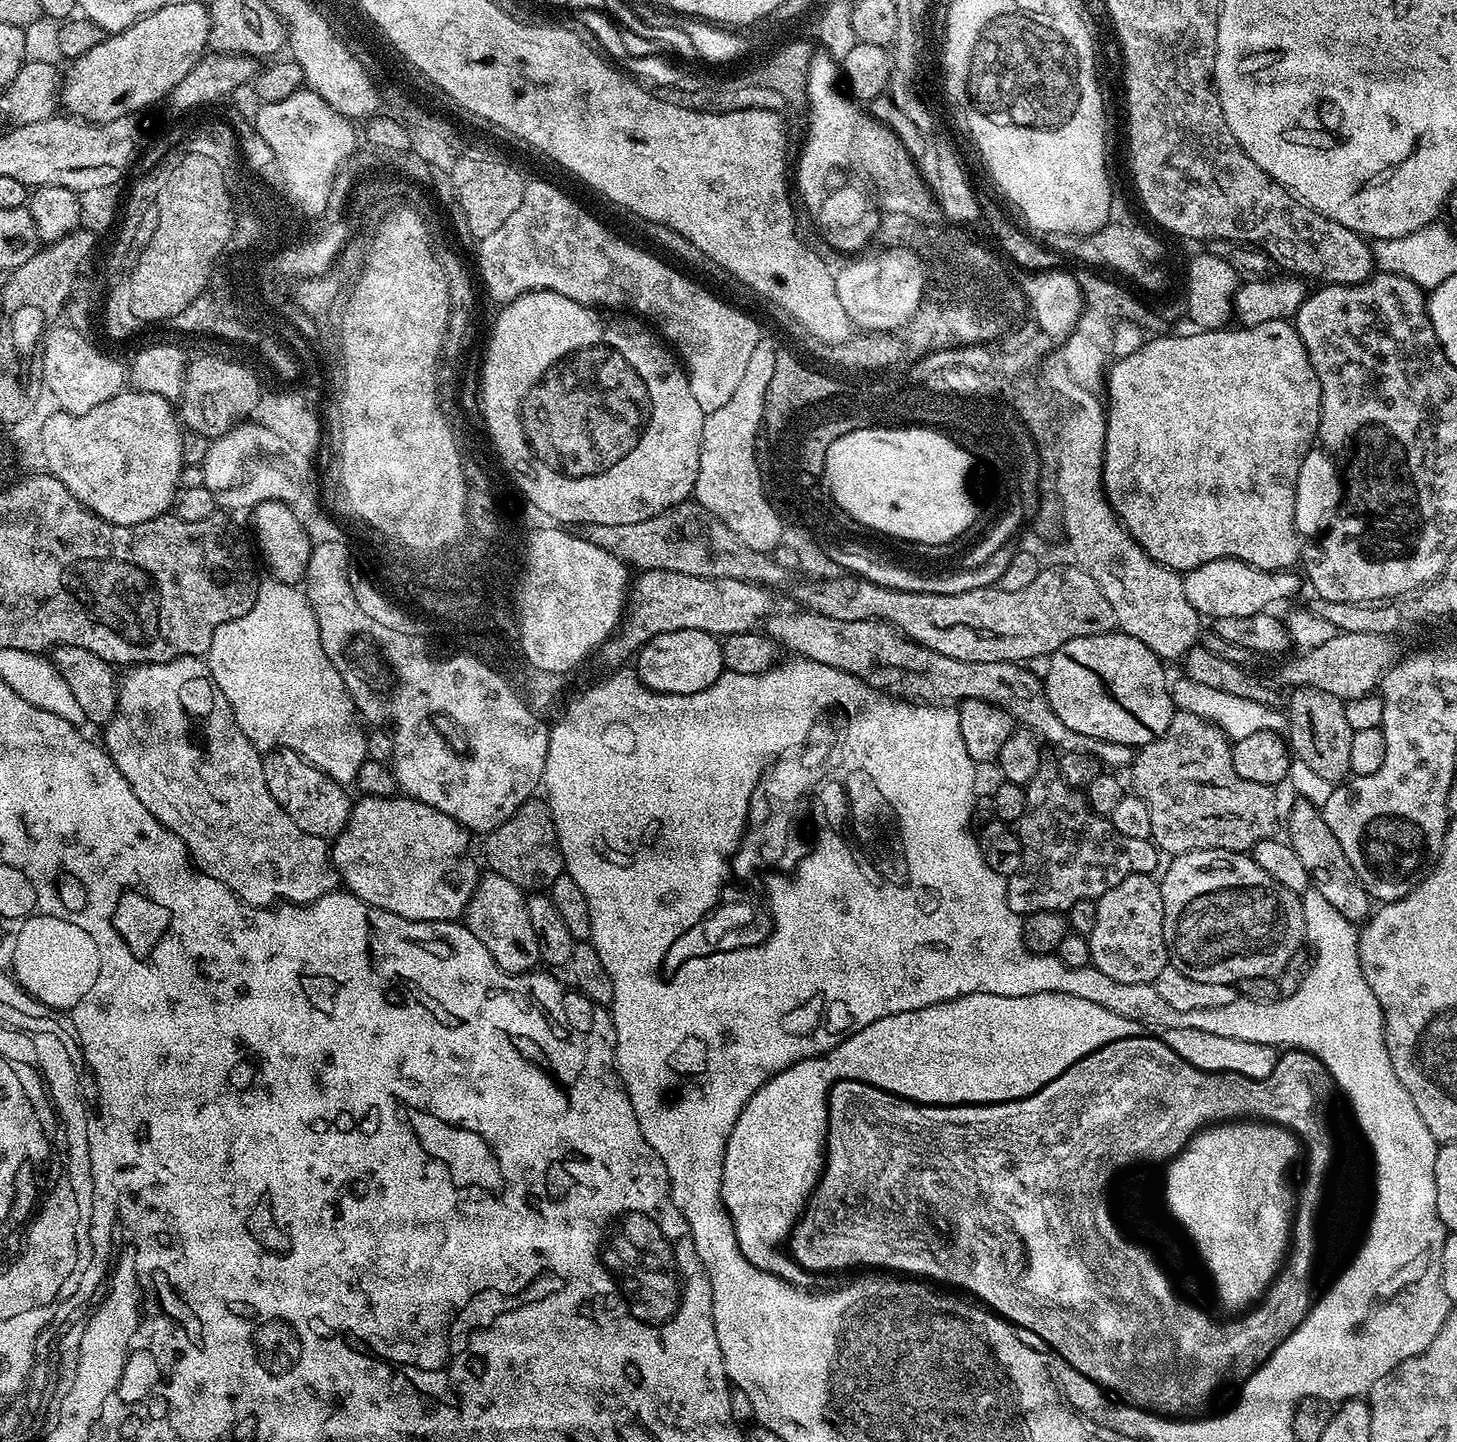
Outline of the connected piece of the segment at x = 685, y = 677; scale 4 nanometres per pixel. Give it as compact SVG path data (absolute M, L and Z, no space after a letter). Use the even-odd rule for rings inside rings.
M674 630L670 634L658 634L635 653L634 671L652 692L679 696L698 694L726 670L720 646L721 641L717 637L702 630Z

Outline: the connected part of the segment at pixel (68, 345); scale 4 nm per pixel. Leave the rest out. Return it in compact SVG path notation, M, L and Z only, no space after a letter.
M56 328L45 335L42 341L40 367L42 380L52 391L59 407L70 414L86 414L94 406L102 406L126 388L126 368L112 356L99 352L86 337L72 328Z

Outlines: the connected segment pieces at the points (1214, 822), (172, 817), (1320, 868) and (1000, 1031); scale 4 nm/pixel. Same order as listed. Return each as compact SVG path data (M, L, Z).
M1177 711L1162 738L1145 744L1132 757L1130 773L1135 795L1150 806L1151 841L1169 857L1194 850L1225 848L1231 852L1248 852L1254 842L1276 836L1276 823L1281 823L1282 808L1276 805L1277 789L1271 784L1246 782L1238 775L1232 761L1232 744L1227 736L1209 720L1193 712Z
M183 656L170 662L134 664L125 672L128 673L119 677L116 689L116 715L102 728L102 732L104 732L102 747L114 762L114 766L118 766L118 770L122 770L122 778L126 778L126 782L130 782L130 790L134 790L138 802L142 802L142 806L146 806L146 810L150 810L150 814L154 814L154 818L158 818L158 822L162 822L162 826L166 826L166 830L170 830L187 846L192 863L210 878L222 882L242 902L255 908L276 906L281 902L309 904L322 898L327 892L337 891L338 877L336 868L332 865L329 841L322 837L306 834L290 818L286 810L274 800L274 796L266 784L266 774L263 773L264 757L261 749L253 746L250 738L246 738L246 734L242 734L236 721L236 715L232 713L230 702L226 702L226 694L222 694L222 690L218 690L207 663L199 656Z
M1296 798L1293 801L1292 809L1289 812L1287 809L1286 812L1286 824L1288 820L1286 839L1294 850L1294 854L1298 854L1302 866L1306 866L1311 887L1316 888L1318 894L1322 894L1322 898L1326 898L1326 902L1330 902L1330 906L1334 906L1334 910L1338 910L1338 914L1342 914L1342 918L1353 922L1366 921L1370 915L1370 907L1368 908L1370 897L1368 891L1362 886L1358 874L1354 874L1354 866L1350 866L1346 854L1342 854L1342 846L1338 846L1338 838L1334 838L1334 834L1330 834L1330 826L1326 826L1323 811L1317 805L1310 803L1309 800Z
M1039 992L1038 994L1022 994L1021 996L1003 996L1002 994L966 994L953 1000L942 1000L939 1004L931 1004L925 1008L915 1008L909 1012L890 1014L881 1020L870 1022L862 1030L845 1036L844 1040L834 1046L829 1052L823 1052L820 1056L811 1056L805 1060L799 1060L790 1065L786 1070L775 1072L769 1076L768 1081L756 1091L742 1106L742 1110L736 1116L734 1126L730 1130L730 1138L726 1142L724 1161L722 1162L722 1178L720 1179L720 1197L728 1217L738 1238L738 1246L743 1256L758 1266L764 1272L785 1280L788 1283L800 1286L805 1282L805 1274L798 1266L797 1259L790 1257L784 1250L778 1249L780 1243L787 1241L796 1228L796 1219L800 1216L800 1207L803 1209L808 1203L809 1196L816 1191L816 1185L820 1182L820 1173L824 1171L826 1159L826 1141L828 1138L828 1091L839 1080L861 1080L875 1088L881 1088L884 1092L890 1092L899 1096L901 1100L911 1100L917 1104L929 1106L971 1106L973 1104L1005 1104L1007 1100L1027 1100L1040 1088L1045 1088L1051 1080L1057 1080L1067 1068L1079 1062L1083 1056L1088 1056L1088 1048L1096 1048L1096 1044L1106 1046L1106 1042L1114 1042L1115 1036L1126 1038L1128 1032L1136 1033L1142 1027L1138 1022L1130 1018L1122 1018L1122 1014L1114 1014L1114 1010L1106 1010L1106 1006L1098 1006L1094 1002L1086 1002L1086 998L1074 998L1074 994L1060 994L1058 992Z

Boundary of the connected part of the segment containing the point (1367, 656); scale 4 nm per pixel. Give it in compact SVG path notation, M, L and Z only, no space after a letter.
M1337 632L1326 646L1314 646L1303 654L1296 654L1280 668L1280 676L1288 683L1289 689L1317 688L1326 690L1326 694L1334 694L1339 700L1353 700L1375 693L1380 680L1388 673L1388 669L1397 663L1396 648L1393 641L1378 634L1350 634Z

